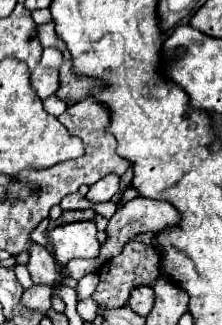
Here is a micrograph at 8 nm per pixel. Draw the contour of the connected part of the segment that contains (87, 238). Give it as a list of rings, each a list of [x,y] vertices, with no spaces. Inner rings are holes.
[[[94,220],[62,224],[52,230],[46,230],[54,246],[54,260],[66,266],[68,260],[74,258],[96,258],[100,252],[96,232],[98,230]]]

